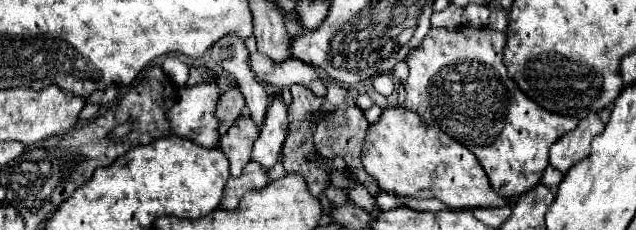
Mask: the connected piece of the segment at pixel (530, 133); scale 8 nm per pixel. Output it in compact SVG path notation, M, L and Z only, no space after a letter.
M465 24L453 30L431 28L425 42L421 42L417 48L417 54L409 56L409 78L405 80L407 100L403 108L417 112L427 126L435 126L459 144L465 144L481 162L493 190L501 198L515 198L539 184L539 178L549 164L549 146L563 134L571 132L579 120L551 114L545 108L539 108L537 102L519 90L503 66L505 42L507 34L491 30L489 26L477 28Z

